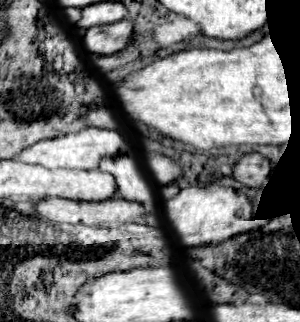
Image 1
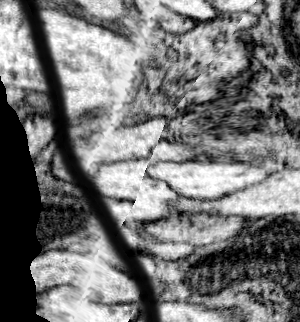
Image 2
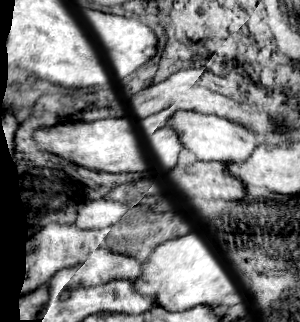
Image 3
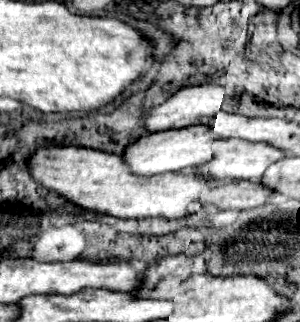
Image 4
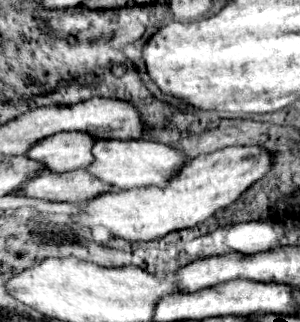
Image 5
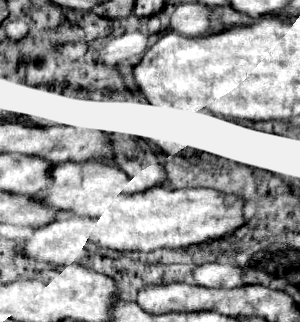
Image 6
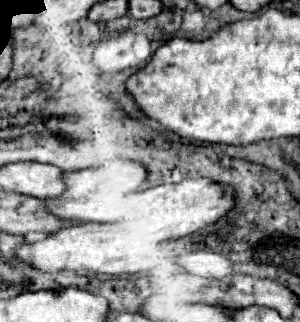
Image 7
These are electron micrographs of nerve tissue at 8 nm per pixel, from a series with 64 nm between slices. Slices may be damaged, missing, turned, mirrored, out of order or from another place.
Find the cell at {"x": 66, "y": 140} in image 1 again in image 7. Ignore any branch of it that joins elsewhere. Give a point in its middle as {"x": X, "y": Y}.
{"x": 37, "y": 181}

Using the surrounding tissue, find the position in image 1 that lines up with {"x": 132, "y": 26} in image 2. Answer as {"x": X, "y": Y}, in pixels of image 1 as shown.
{"x": 124, "y": 54}

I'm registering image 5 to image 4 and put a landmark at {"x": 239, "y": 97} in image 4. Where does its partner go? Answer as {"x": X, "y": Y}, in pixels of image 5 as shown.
{"x": 73, "y": 83}

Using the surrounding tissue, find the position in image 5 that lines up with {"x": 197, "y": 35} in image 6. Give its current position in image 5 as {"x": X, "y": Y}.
{"x": 194, "y": 18}

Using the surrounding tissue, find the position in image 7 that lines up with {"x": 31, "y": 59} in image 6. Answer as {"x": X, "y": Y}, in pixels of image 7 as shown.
{"x": 49, "y": 96}

